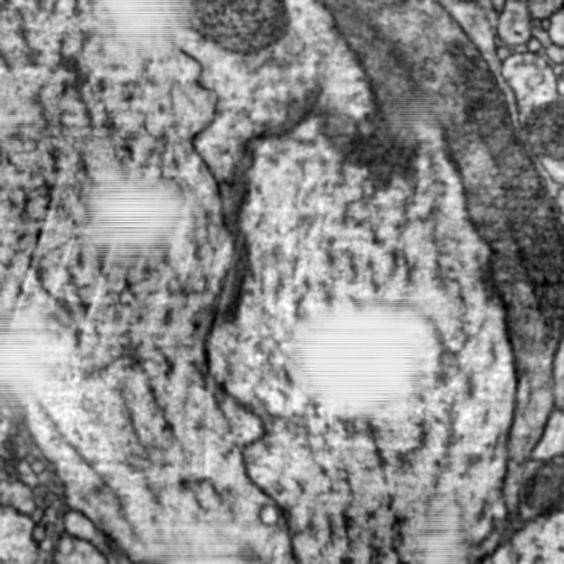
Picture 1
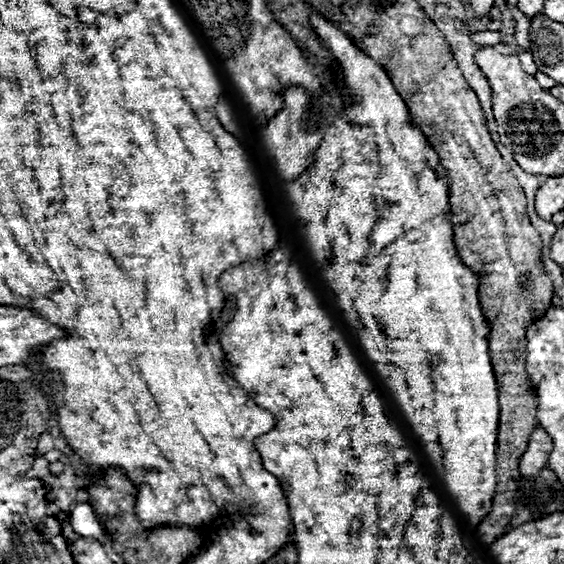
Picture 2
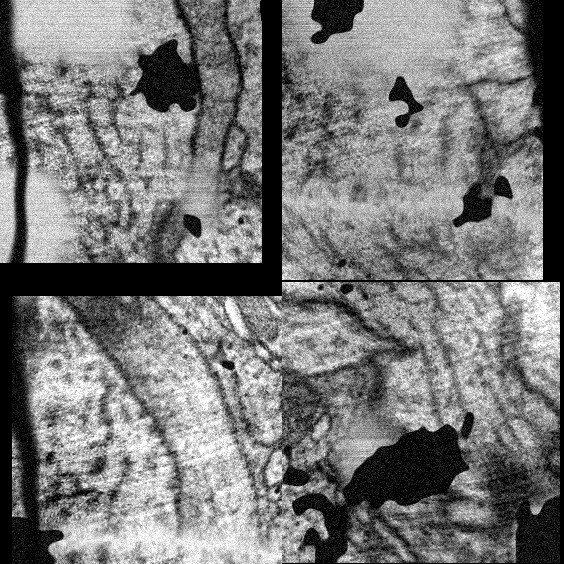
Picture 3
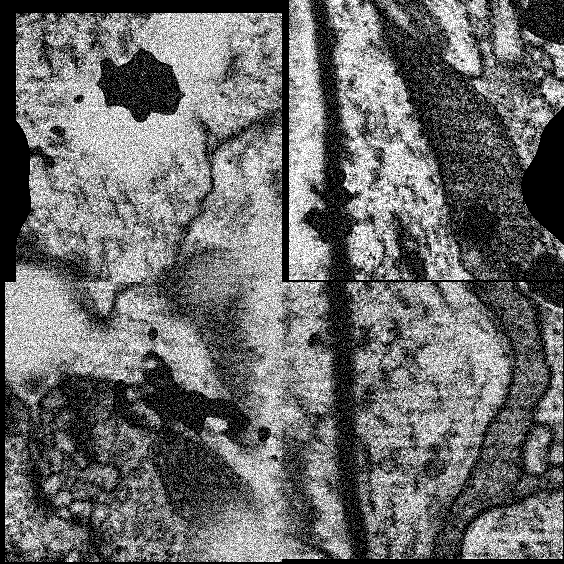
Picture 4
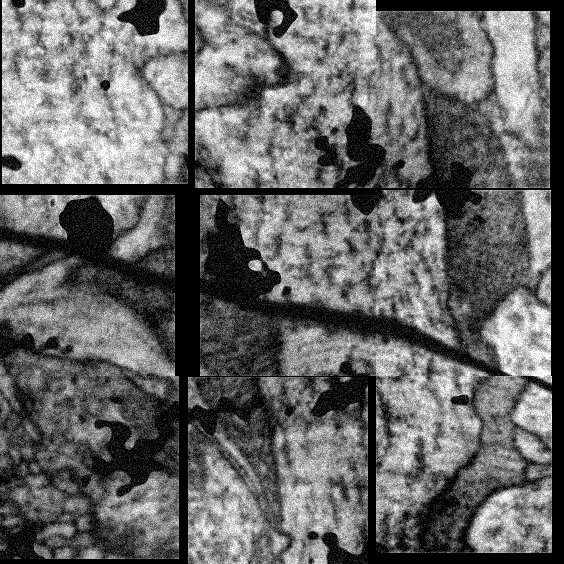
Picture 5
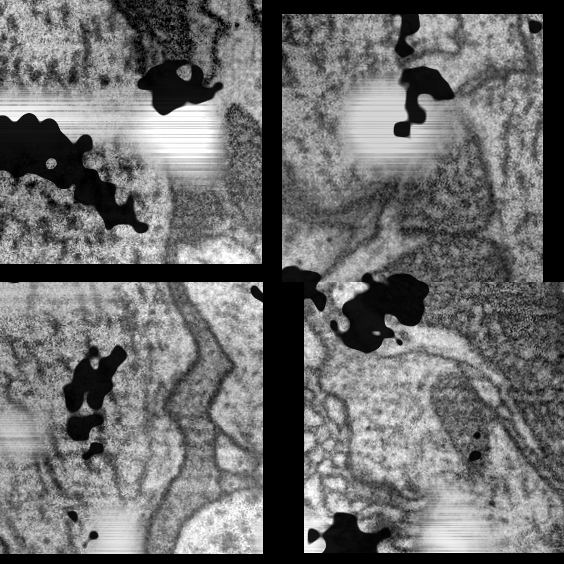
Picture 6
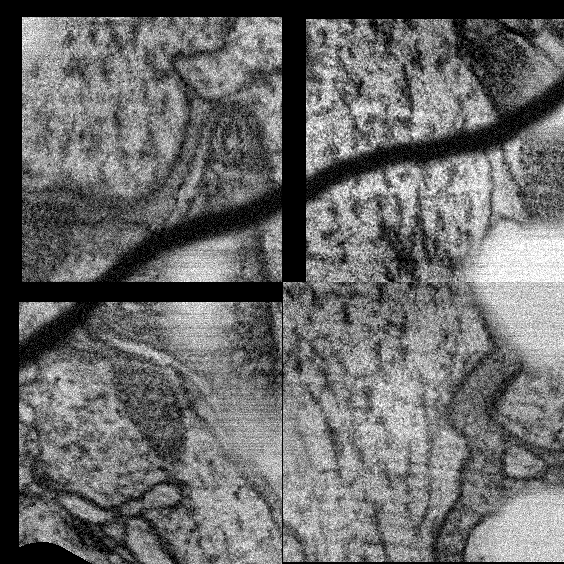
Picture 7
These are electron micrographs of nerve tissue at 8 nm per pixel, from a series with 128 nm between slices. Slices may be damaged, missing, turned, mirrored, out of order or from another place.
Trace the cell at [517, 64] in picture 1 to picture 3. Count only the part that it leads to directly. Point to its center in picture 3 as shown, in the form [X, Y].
[262, 392]

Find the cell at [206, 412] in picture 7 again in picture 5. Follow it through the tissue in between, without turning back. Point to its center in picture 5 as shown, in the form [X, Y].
[157, 388]

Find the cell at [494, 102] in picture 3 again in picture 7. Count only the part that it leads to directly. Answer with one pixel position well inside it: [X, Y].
[266, 37]

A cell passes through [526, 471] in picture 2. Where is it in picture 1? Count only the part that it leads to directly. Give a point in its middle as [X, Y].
[558, 437]

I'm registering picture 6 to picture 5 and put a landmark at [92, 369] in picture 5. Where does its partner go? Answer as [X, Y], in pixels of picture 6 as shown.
[414, 366]

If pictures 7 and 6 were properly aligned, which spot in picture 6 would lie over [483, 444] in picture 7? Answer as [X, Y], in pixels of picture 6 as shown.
[189, 438]

